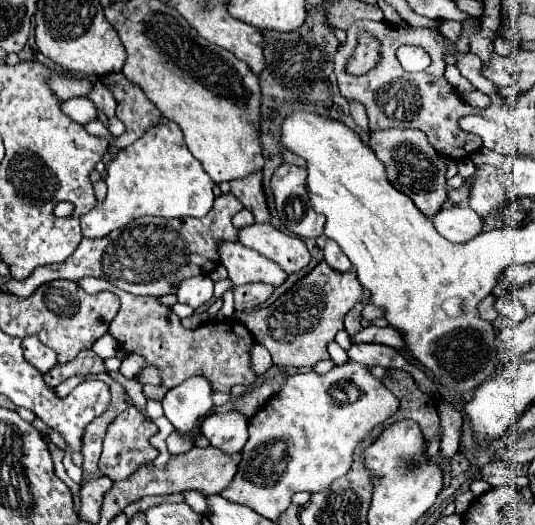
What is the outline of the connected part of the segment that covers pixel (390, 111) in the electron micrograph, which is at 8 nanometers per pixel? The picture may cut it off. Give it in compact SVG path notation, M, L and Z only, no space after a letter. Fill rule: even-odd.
M373 20L353 22L353 26L349 26L349 30L347 30L347 40L343 44L339 44L339 48L337 48L335 76L339 82L341 96L365 106L371 132L383 130L383 128L417 128L417 130L425 132L429 144L441 156L451 158L451 160L461 160L461 158L475 154L481 148L479 136L473 136L459 128L459 120L467 114L475 114L477 110L471 108L463 98L459 98L443 76L443 72L445 72L445 62L443 62L445 48L441 46L443 40L447 40L447 38L443 38L439 32L427 30L427 28L395 28L389 22L373 22ZM361 30L367 30L381 40L381 60L371 72L367 72L363 76L349 76L345 72L345 62L349 58L349 54L353 52L353 48L357 46L357 36ZM401 44L415 44L415 46L421 46L423 50L427 50L427 54L431 56L431 66L427 70L415 72L415 74L405 72L395 56L395 52Z

